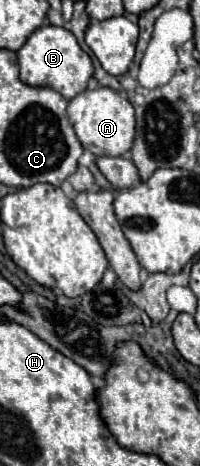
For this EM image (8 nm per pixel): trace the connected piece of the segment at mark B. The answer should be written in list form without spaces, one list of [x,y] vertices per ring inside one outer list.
[[[58,26],[38,28],[26,44],[16,52],[20,62],[20,80],[30,86],[46,86],[60,92],[66,100],[72,100],[86,90],[90,76],[94,74],[92,58],[80,48],[74,34]]]

